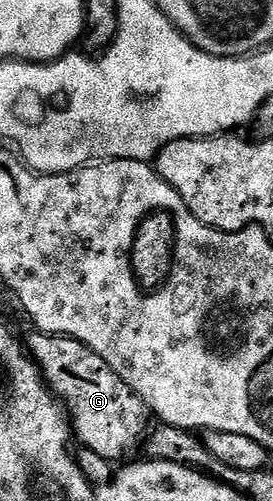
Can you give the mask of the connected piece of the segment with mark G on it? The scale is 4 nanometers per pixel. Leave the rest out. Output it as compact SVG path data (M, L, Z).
M38 330L32 333L25 340L27 355L39 367L47 387L61 401L79 444L110 462L134 457L134 452L138 448L140 451L148 435L150 420L153 420L147 403L119 377L105 358L101 358L101 354L89 350L89 346L68 336L51 336Z

